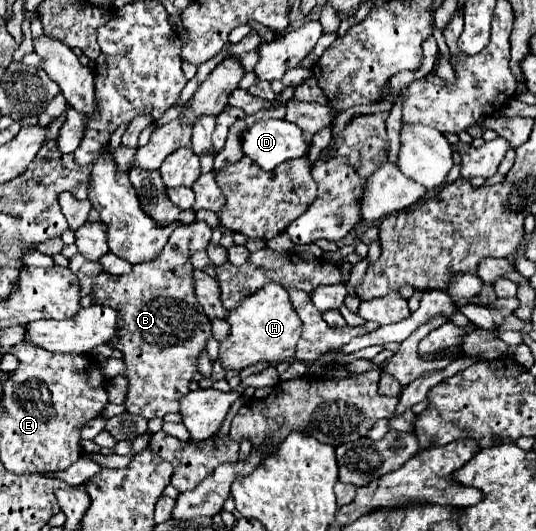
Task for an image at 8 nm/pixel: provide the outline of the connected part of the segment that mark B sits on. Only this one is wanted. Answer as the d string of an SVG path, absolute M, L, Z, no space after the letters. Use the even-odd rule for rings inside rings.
M202 221L176 227L156 259L152 259L150 263L132 265L130 275L100 273L92 283L92 291L90 291L92 303L112 307L118 311L118 315L122 315L122 331L118 331L118 335L110 339L108 345L112 349L122 351L122 361L126 365L124 377L128 379L128 393L126 393L124 407L128 413L142 415L146 419L164 417L166 413L178 413L180 397L184 397L190 391L188 385L196 371L196 359L200 351L204 351L206 341L212 337L210 319L206 317L206 313L202 311L194 295L194 287L192 287L194 269L190 263L190 255L198 249L206 249L210 237L212 237L212 231Z

